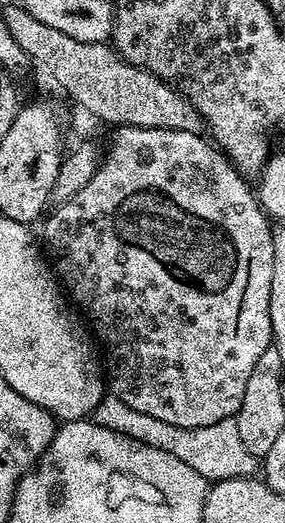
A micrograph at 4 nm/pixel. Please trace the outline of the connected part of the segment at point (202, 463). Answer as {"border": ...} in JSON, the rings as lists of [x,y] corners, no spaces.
{"border":[[[110,393],[102,397],[89,417],[97,426],[127,435],[128,438],[146,443],[149,447],[156,447],[159,451],[167,451],[168,454],[182,460],[187,467],[194,468],[199,475],[203,475],[205,480],[211,483],[231,478],[251,477],[259,469],[259,459],[247,451],[243,439],[240,438],[236,418],[228,417],[208,427],[178,427],[128,407],[127,403],[123,403],[118,396]]]}

